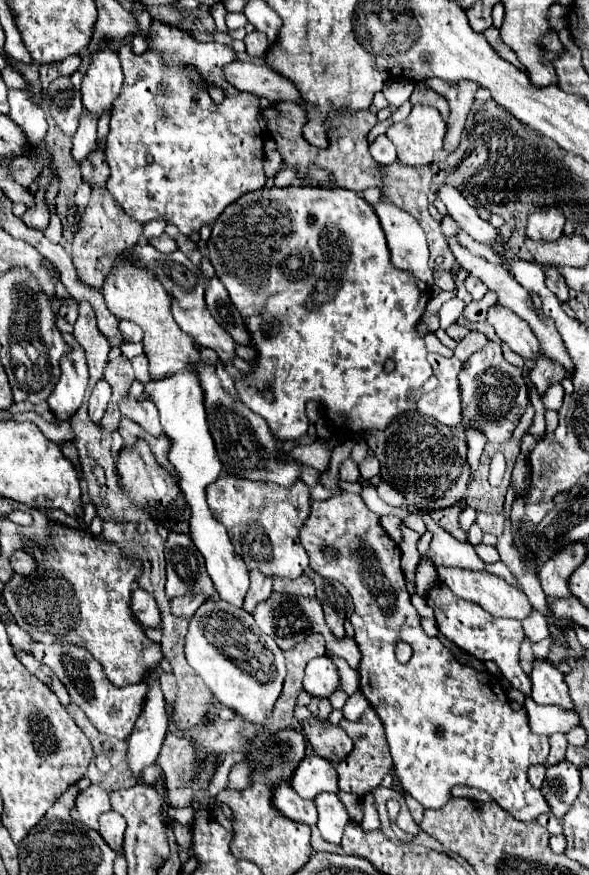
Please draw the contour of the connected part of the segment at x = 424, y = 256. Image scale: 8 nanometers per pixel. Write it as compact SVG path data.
M388 200L376 204L374 212L384 228L394 266L412 272L418 280L432 286L434 280L428 266L428 244L420 224L408 212L400 210Z

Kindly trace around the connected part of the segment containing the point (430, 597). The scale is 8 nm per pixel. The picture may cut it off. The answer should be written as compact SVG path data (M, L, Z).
M436 584L426 594L426 602L428 602L428 606L434 608L434 618L436 618L438 630L448 640L452 640L464 652L472 654L476 660L482 660L482 662L494 660L496 666L502 670L504 678L512 684L512 688L524 692L526 698L530 696L530 678L526 676L526 672L522 670L522 666L518 662L518 650L520 650L520 642L524 638L524 630L518 620L490 616L490 612L486 612L480 604L456 598L450 592L450 588L444 584Z

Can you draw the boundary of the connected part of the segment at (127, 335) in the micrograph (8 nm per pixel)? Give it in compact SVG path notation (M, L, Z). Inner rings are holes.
M120 322L120 332L124 336L124 342L140 342L142 340L142 330L134 322Z

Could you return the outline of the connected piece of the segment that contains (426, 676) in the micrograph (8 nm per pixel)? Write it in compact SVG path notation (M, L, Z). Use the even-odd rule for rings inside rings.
M342 492L322 502L314 500L310 516L300 530L300 542L310 556L310 568L324 578L336 578L352 596L354 640L362 654L358 668L360 690L384 724L396 776L400 778L404 790L408 790L408 794L424 808L442 808L452 798L450 792L454 786L474 786L488 792L494 802L508 810L516 820L530 822L538 814L548 812L544 796L534 790L526 778L526 770L532 764L542 764L546 760L550 752L548 736L540 736L530 730L526 710L514 710L510 706L506 690L496 676L462 666L436 636L428 636L422 630L420 616L412 606L404 584L400 548L380 526L380 516L368 510L358 494L350 492ZM320 544L336 544L334 548L338 548L338 558L334 562L326 562ZM398 642L406 642L412 648L412 658L406 664L396 660ZM436 728L444 732L442 738L434 736Z

